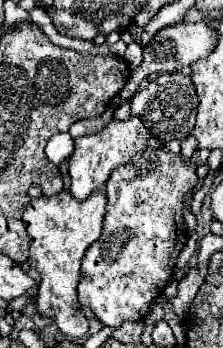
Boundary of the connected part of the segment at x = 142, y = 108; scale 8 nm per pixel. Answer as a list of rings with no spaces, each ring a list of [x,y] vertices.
[[[166,73],[160,75],[156,81],[150,81],[142,91],[138,91],[132,101],[132,115],[138,115],[142,123],[162,141],[170,143],[172,139],[184,137],[190,133],[196,121],[196,107],[198,107],[198,97],[194,83],[188,75],[184,73]]]

